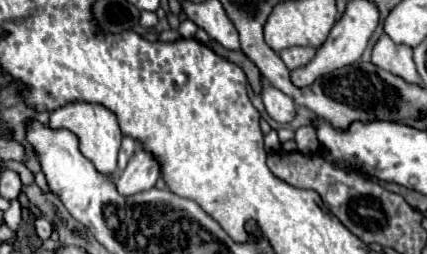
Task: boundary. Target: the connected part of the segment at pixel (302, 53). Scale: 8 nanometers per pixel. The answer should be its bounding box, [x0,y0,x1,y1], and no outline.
[279,46,315,68]

